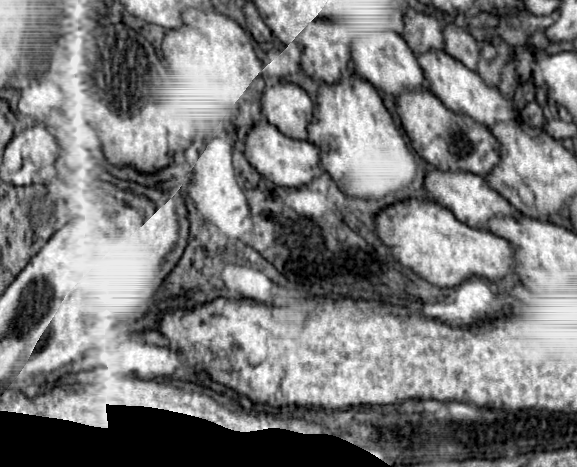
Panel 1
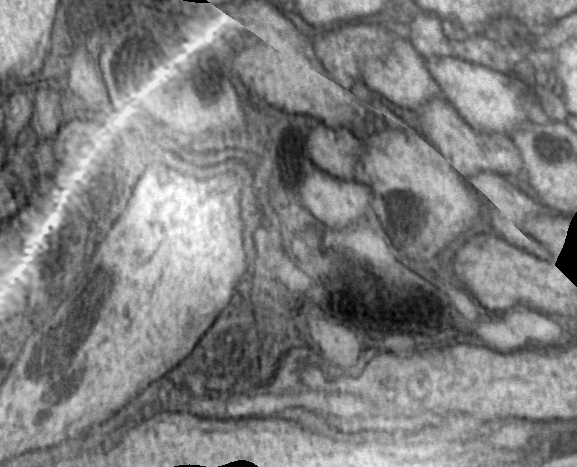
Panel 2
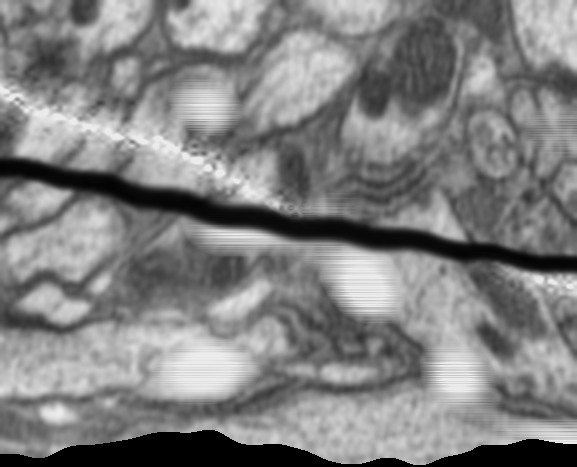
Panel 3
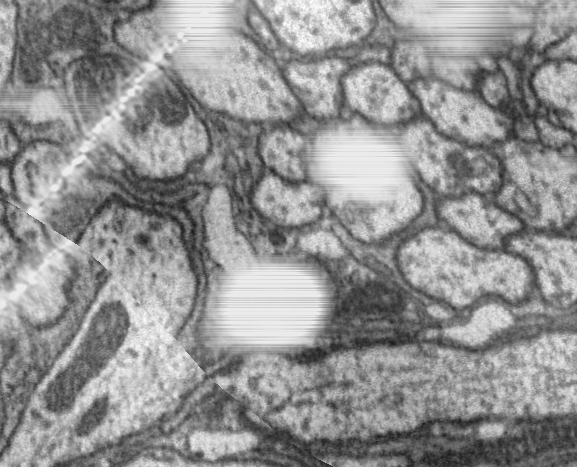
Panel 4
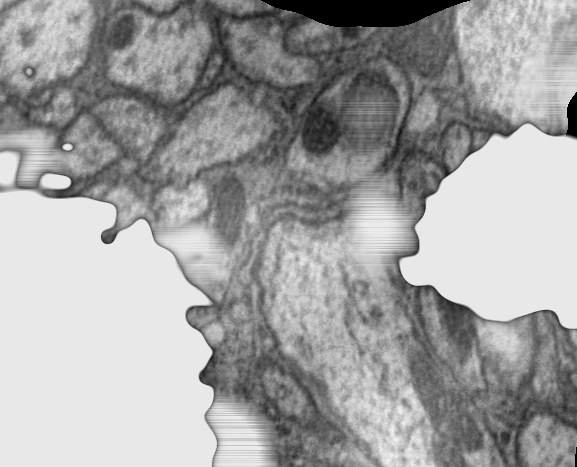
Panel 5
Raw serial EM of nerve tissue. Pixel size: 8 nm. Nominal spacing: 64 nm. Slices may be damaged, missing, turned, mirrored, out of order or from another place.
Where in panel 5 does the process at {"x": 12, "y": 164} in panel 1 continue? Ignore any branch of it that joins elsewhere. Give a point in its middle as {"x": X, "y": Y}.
{"x": 422, "y": 182}

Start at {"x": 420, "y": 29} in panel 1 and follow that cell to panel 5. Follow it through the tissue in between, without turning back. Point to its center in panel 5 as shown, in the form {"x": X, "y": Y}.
{"x": 60, "y": 110}

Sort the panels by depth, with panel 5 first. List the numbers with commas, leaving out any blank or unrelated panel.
5, 2, 3, 4, 1

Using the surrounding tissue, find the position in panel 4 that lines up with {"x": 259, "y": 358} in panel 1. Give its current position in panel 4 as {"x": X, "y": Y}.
{"x": 282, "y": 401}

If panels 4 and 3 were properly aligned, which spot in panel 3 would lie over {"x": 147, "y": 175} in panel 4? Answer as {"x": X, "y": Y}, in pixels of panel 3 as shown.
{"x": 400, "y": 175}

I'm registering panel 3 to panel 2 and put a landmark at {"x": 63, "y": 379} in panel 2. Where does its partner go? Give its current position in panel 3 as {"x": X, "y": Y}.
{"x": 506, "y": 341}

